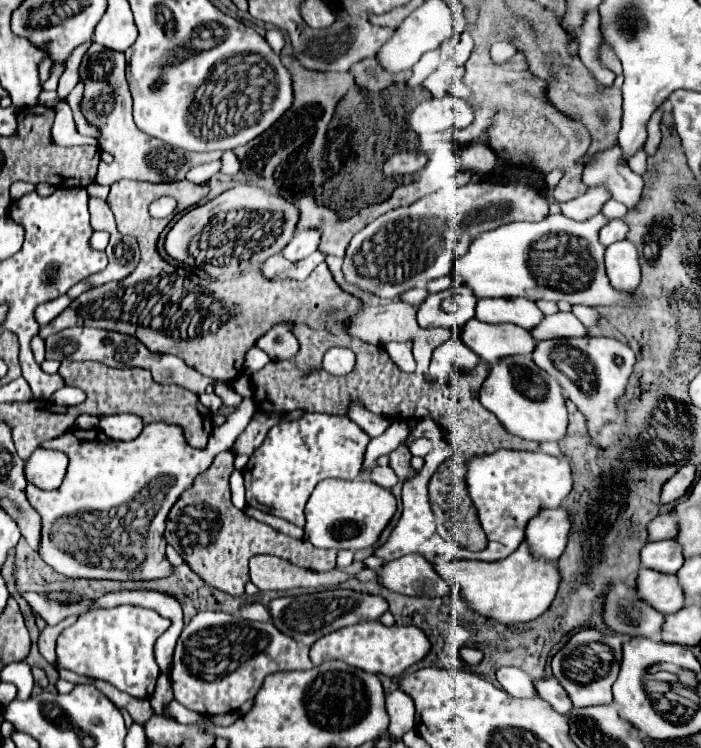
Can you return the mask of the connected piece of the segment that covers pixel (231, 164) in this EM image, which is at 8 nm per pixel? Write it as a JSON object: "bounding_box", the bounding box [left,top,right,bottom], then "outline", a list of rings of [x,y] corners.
{"bounding_box":[221,151,240,174],"outline":[[[225,151],[221,158],[221,172],[224,174],[236,174],[240,171],[240,161],[232,151]]]}

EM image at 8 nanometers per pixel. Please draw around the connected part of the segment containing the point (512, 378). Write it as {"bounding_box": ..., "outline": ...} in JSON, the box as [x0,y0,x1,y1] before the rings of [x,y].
{"bounding_box":[480,356,568,442],"outline":[[[508,356],[502,358],[498,364],[490,364],[490,374],[484,380],[482,388],[480,388],[480,402],[484,408],[488,408],[492,414],[496,414],[496,418],[504,424],[504,428],[524,440],[534,440],[534,442],[546,442],[546,440],[560,440],[566,434],[566,426],[568,426],[568,412],[566,412],[566,404],[560,392],[560,384],[546,374],[544,370],[540,370],[530,356]]]}

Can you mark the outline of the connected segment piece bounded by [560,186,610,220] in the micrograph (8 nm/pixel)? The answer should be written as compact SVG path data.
M602 186L588 188L588 192L584 196L562 202L560 210L564 216L568 216L572 220L588 220L600 212L600 208L606 200L610 200L610 192L606 188L602 188Z

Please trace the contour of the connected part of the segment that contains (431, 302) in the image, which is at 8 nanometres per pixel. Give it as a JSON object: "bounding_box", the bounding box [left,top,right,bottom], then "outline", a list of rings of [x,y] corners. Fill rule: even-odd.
{"bounding_box":[416,284,476,328],"outline":[[[454,284],[452,288],[430,294],[424,304],[418,306],[416,320],[420,328],[462,328],[470,318],[474,318],[476,298],[464,284]]]}

